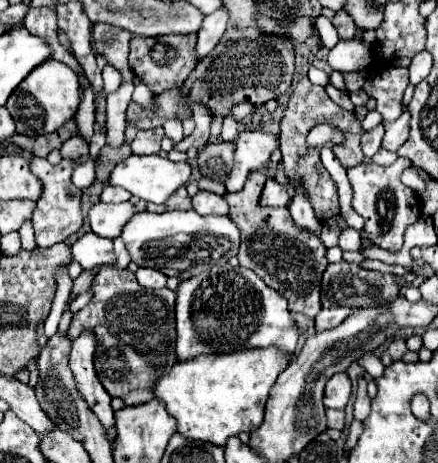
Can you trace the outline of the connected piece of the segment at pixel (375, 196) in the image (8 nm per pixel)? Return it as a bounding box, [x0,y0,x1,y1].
[348,157,422,251]

